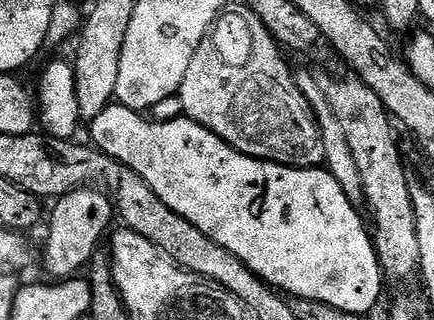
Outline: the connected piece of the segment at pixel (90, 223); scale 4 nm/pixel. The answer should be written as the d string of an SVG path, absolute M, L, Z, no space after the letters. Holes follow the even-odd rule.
M86 187L76 189L65 196L56 198L53 218L49 221L49 243L47 245L47 261L45 269L53 279L73 279L90 264L93 253L101 241L110 232L109 224L115 217L115 201L112 196L100 193L100 188ZM101 241L101 242L100 242Z

